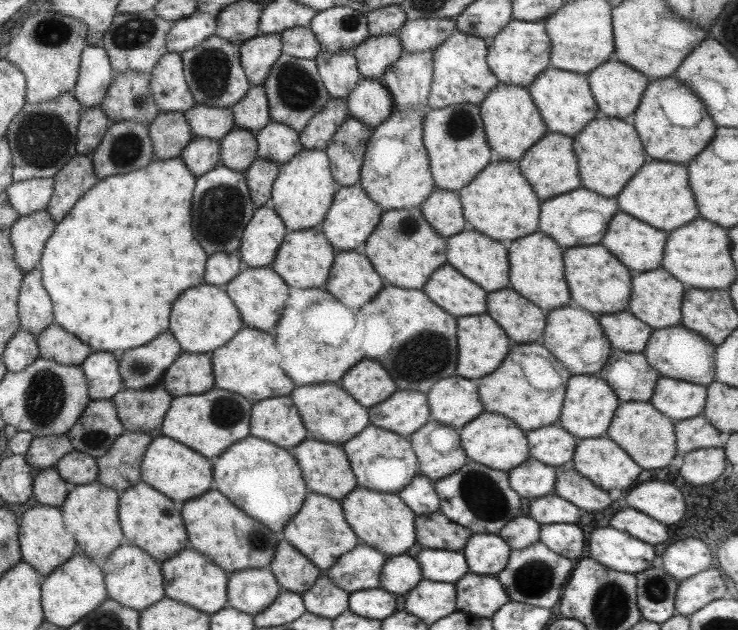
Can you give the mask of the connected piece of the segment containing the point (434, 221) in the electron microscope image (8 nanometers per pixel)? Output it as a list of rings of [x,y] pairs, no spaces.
[[[435,189],[419,210],[433,231],[442,237],[451,237],[467,228],[457,192]]]

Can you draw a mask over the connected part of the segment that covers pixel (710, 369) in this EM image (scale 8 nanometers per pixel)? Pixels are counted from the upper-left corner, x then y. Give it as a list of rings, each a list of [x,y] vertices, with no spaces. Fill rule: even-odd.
[[[683,325],[673,328],[652,329],[645,349],[641,352],[647,363],[660,377],[673,378],[695,385],[706,387],[714,382],[714,352],[715,347],[703,337],[700,337]]]

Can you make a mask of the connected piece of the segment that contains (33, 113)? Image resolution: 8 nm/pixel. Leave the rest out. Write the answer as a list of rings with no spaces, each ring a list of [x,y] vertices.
[[[71,92],[40,103],[27,103],[13,117],[7,127],[5,140],[9,145],[12,162],[12,182],[31,178],[51,178],[76,154],[77,126],[81,105]]]

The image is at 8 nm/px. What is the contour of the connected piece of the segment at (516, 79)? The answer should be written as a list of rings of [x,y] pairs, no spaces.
[[[511,19],[486,48],[485,62],[497,82],[527,88],[533,79],[550,64],[550,42],[543,22],[525,22]]]

